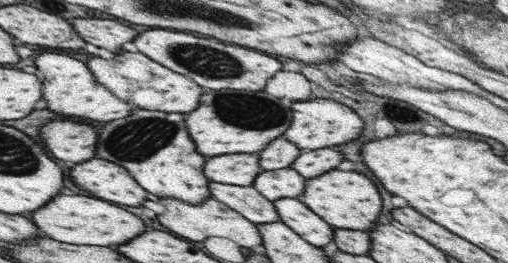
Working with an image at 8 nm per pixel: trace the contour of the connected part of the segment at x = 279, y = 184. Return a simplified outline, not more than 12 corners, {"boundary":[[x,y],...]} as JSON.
{"boundary":[[292,168],[260,172],[254,188],[272,202],[298,198],[306,180]]}

